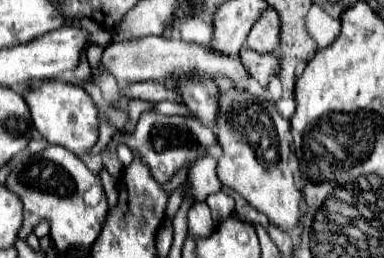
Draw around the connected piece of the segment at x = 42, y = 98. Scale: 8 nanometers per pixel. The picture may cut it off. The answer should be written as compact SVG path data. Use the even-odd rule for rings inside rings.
M40 79L32 83L22 93L22 97L30 107L36 129L48 139L48 143L62 145L78 157L86 155L88 149L96 143L98 123L100 123L98 109L96 109L96 103L80 85L74 85L70 81L60 81L60 79Z

